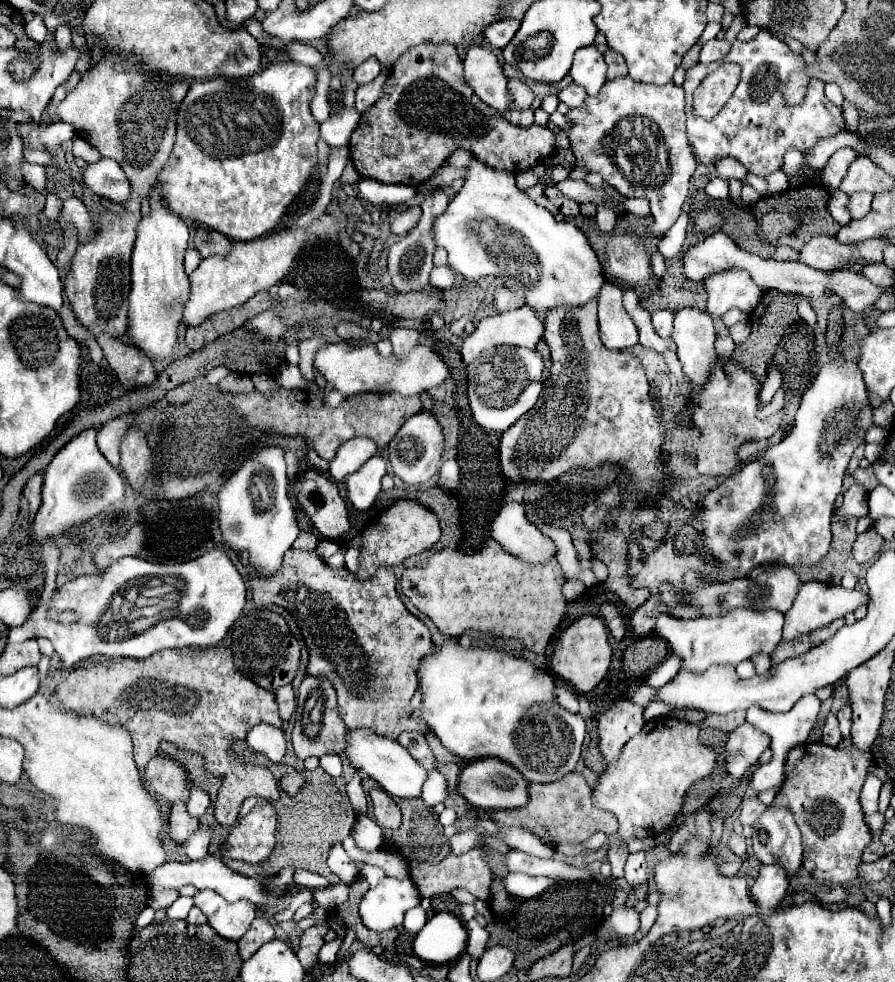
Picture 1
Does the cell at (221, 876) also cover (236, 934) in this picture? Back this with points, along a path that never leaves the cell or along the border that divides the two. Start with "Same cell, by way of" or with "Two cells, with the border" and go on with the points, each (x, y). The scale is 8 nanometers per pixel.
Two cells, with the border (198, 890), (213, 890), (224, 900), (231, 903), (243, 899), (249, 900), (257, 909)

